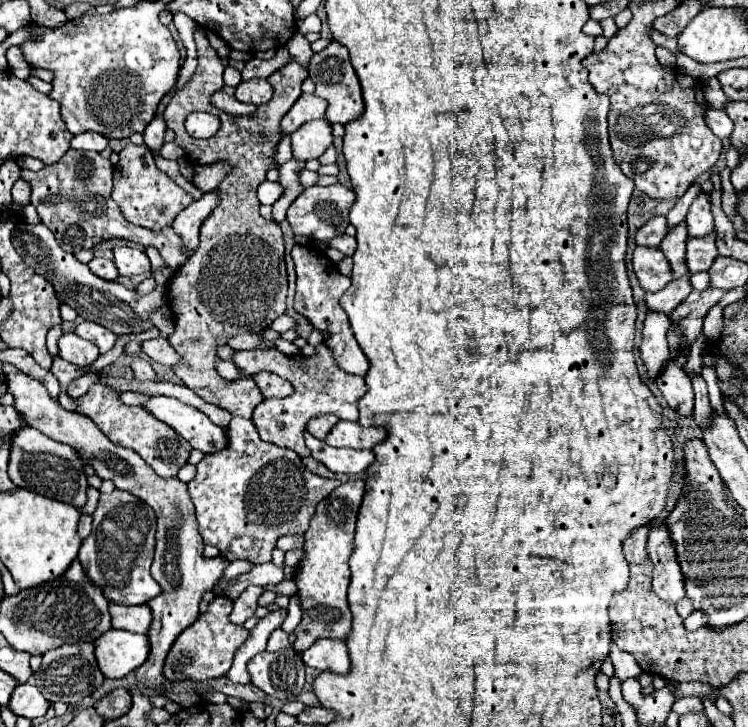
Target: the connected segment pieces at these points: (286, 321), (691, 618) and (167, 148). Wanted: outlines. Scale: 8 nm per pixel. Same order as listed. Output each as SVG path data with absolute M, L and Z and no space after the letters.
M282 315L282 317L274 319L274 323L270 325L270 329L272 329L272 331L276 331L276 333L284 333L284 331L294 329L294 327L296 327L296 323L294 323L294 319L292 319L292 317L288 317L288 315Z
M694 611L692 615L688 615L686 619L684 619L684 627L688 629L688 631L696 631L696 629L700 629L704 625L704 613L702 611Z
M164 143L160 149L160 157L164 159L184 159L184 149L178 147L176 143Z

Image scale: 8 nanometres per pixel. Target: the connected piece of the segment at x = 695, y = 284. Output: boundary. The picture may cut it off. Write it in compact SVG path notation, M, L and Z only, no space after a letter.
M694 273L694 275L690 275L690 285L692 285L692 289L696 289L696 291L708 289L708 283L710 283L708 273Z

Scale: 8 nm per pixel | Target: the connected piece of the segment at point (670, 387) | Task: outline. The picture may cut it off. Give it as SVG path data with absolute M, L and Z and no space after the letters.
M670 361L664 367L664 373L658 377L658 389L662 391L668 407L682 413L684 417L690 417L694 411L694 391L692 383L686 377L684 369L678 367L676 361Z

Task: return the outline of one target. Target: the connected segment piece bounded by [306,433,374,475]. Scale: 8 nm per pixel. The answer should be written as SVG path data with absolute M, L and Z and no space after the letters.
M306 433L306 445L310 449L310 455L324 463L332 473L362 473L370 461L374 461L374 453L372 451L364 451L364 449L334 449L330 445L326 445L324 441L318 441L314 437L310 437L310 433Z

